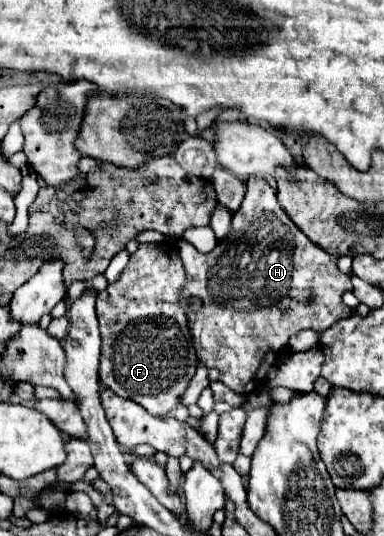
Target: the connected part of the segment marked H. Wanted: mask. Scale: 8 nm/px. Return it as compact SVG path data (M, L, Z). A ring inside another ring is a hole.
M249 177L247 195L233 215L233 225L229 239L217 243L211 253L199 253L191 243L179 239L179 255L183 259L187 271L187 283L183 287L183 295L193 293L201 301L201 309L193 309L187 303L187 317L193 337L193 347L197 357L207 367L219 367L221 381L239 395L249 395L255 391L267 377L271 365L277 361L277 349L273 347L273 337L265 335L265 331L281 329L281 351L293 333L303 329L313 329L323 333L335 321L349 317L353 309L343 305L341 295L351 289L351 279L337 269L337 257L327 255L321 247L315 247L287 217L287 213L279 207L275 191L261 177ZM275 297L281 297L293 315L281 317L281 303L275 303Z

